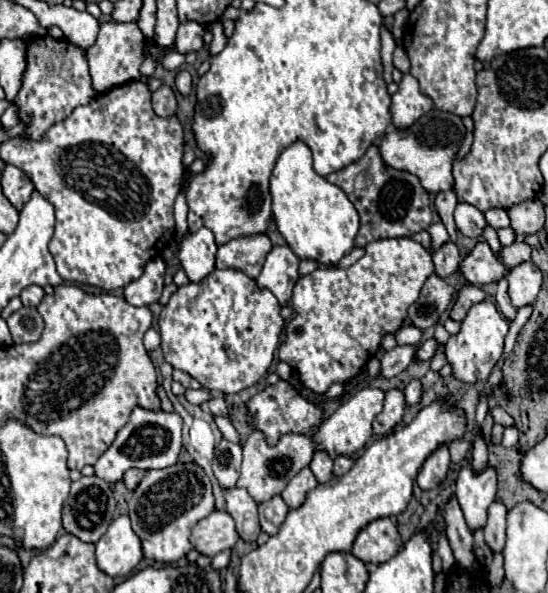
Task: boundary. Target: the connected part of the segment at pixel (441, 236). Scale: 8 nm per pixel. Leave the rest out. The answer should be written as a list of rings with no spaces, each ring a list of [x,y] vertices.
[[[441,222],[431,224],[429,226],[429,234],[431,234],[431,246],[433,246],[433,250],[439,248],[439,246],[443,246],[449,240],[449,234],[447,234],[447,230],[445,230],[445,226]]]

